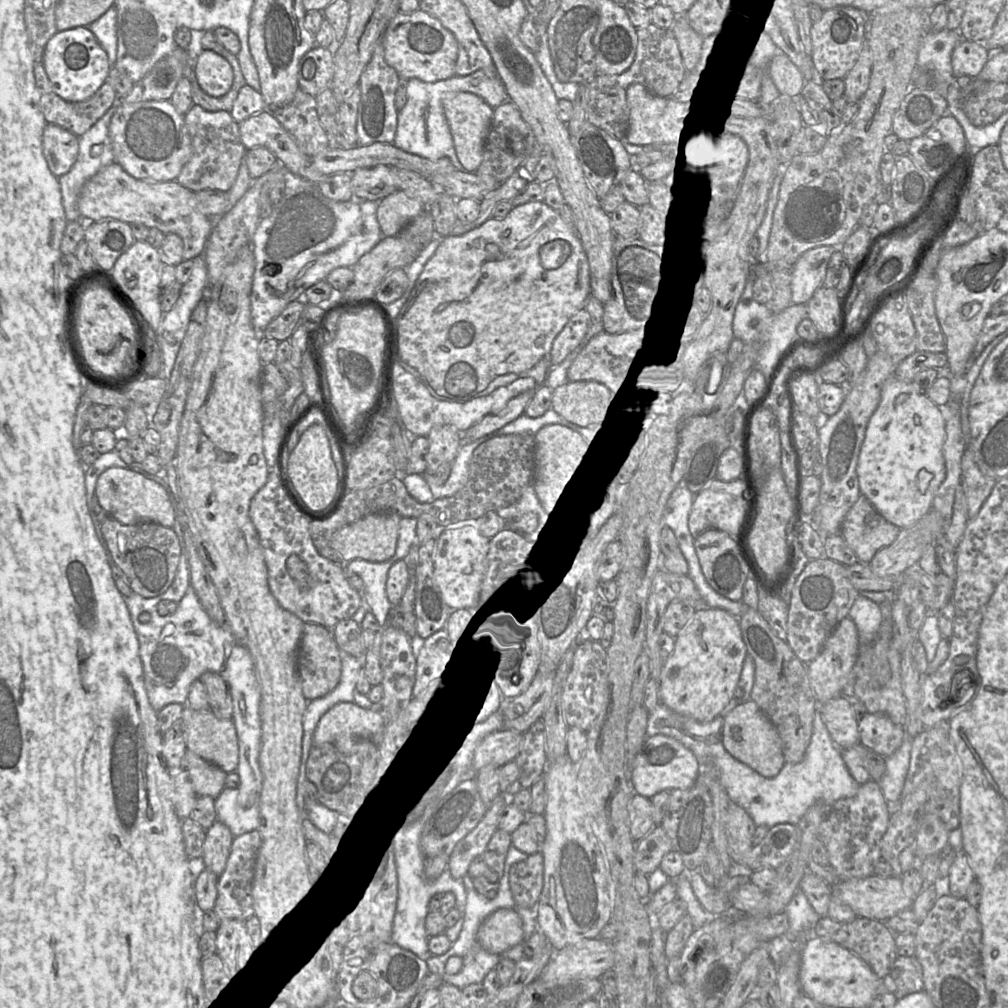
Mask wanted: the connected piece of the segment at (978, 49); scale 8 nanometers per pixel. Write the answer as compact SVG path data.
M960 41L952 52L953 75L977 78L991 55L983 43Z

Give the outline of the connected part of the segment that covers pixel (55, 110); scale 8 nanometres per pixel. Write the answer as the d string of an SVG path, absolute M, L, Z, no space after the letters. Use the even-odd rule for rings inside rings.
M37 61L35 63L34 77L38 90L39 107L44 115L46 124L58 125L78 137L87 132L118 100L116 92L108 81L106 81L88 100L81 102L68 102L62 99L53 91L42 61Z

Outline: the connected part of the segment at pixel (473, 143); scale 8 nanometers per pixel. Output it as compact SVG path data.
M449 92L444 95L442 103L456 155L466 172L475 172L483 159L484 144L490 130L494 109L482 98L469 92Z

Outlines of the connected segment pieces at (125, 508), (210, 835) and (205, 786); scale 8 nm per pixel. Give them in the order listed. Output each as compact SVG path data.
M119 467L108 468L97 480L95 495L108 516L121 524L155 522L167 528L172 528L174 525L175 511L165 489L137 472Z
M217 819L206 829L202 866L220 876L226 867L233 839L230 829Z
M188 749L182 758L182 768L199 796L210 796L216 799L225 788L227 773Z

